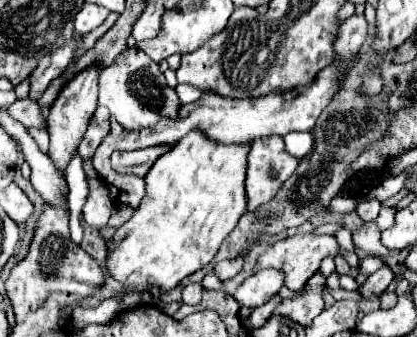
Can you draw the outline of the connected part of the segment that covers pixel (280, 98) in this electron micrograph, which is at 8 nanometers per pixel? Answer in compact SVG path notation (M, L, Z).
M355 54L347 64L347 70L335 68L333 64L323 68L323 72L319 72L319 76L315 76L315 80L309 86L303 88L295 88L291 92L271 92L271 96L259 96L259 98L229 98L229 96L217 96L217 94L209 94L203 96L201 100L193 102L193 104L183 104L179 110L179 118L177 120L165 120L159 122L155 128L147 128L147 130L135 130L129 132L125 128L121 128L121 124L115 122L115 118L111 118L111 130L109 134L103 138L103 142L99 144L95 156L93 156L93 166L99 172L101 180L107 184L111 198L117 204L127 204L137 208L143 194L145 194L145 182L141 178L129 178L127 174L119 174L111 168L109 164L109 156L113 154L113 150L137 150L137 148L147 148L147 146L157 146L157 144L177 144L191 128L199 128L203 130L211 140L215 142L223 142L223 144L245 144L245 142L253 142L257 138L265 138L265 136L285 136L289 132L311 132L315 126L315 120L319 118L319 114L323 112L323 108L327 108L327 104L331 104L331 100L335 98L335 94L343 88L343 82L349 74L351 68L355 68L359 62L359 54Z

